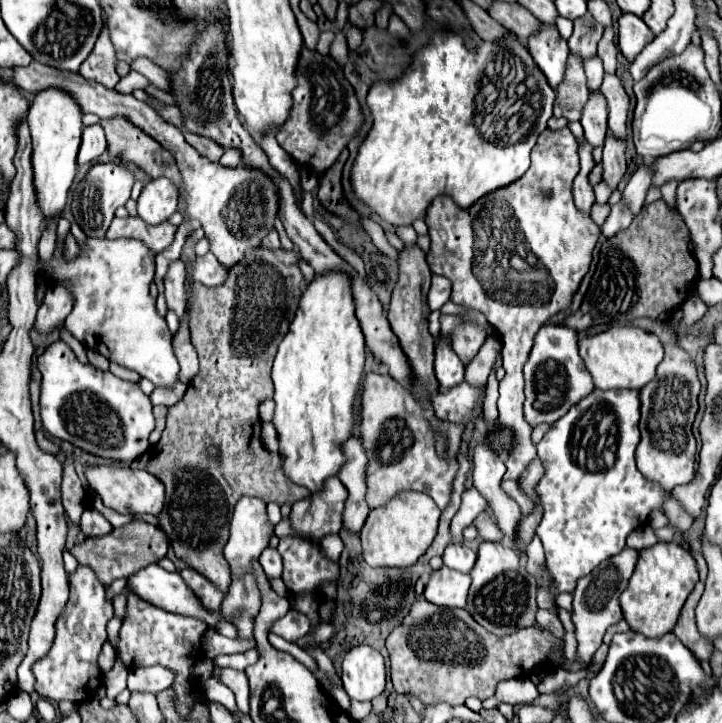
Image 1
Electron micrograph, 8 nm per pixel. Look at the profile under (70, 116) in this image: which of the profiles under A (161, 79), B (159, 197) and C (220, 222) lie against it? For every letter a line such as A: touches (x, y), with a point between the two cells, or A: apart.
A: apart
B: apart
C: touches (63, 90)

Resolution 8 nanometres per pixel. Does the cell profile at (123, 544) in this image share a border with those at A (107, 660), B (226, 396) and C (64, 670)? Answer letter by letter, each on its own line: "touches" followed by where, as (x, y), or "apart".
A: apart
B: touches (165, 534)
C: touches (94, 574)

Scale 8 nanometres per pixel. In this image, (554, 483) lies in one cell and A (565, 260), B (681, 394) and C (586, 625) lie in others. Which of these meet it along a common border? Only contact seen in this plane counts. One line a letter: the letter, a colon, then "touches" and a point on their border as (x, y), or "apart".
A: touches (536, 449)
B: touches (643, 474)
C: touches (597, 566)

